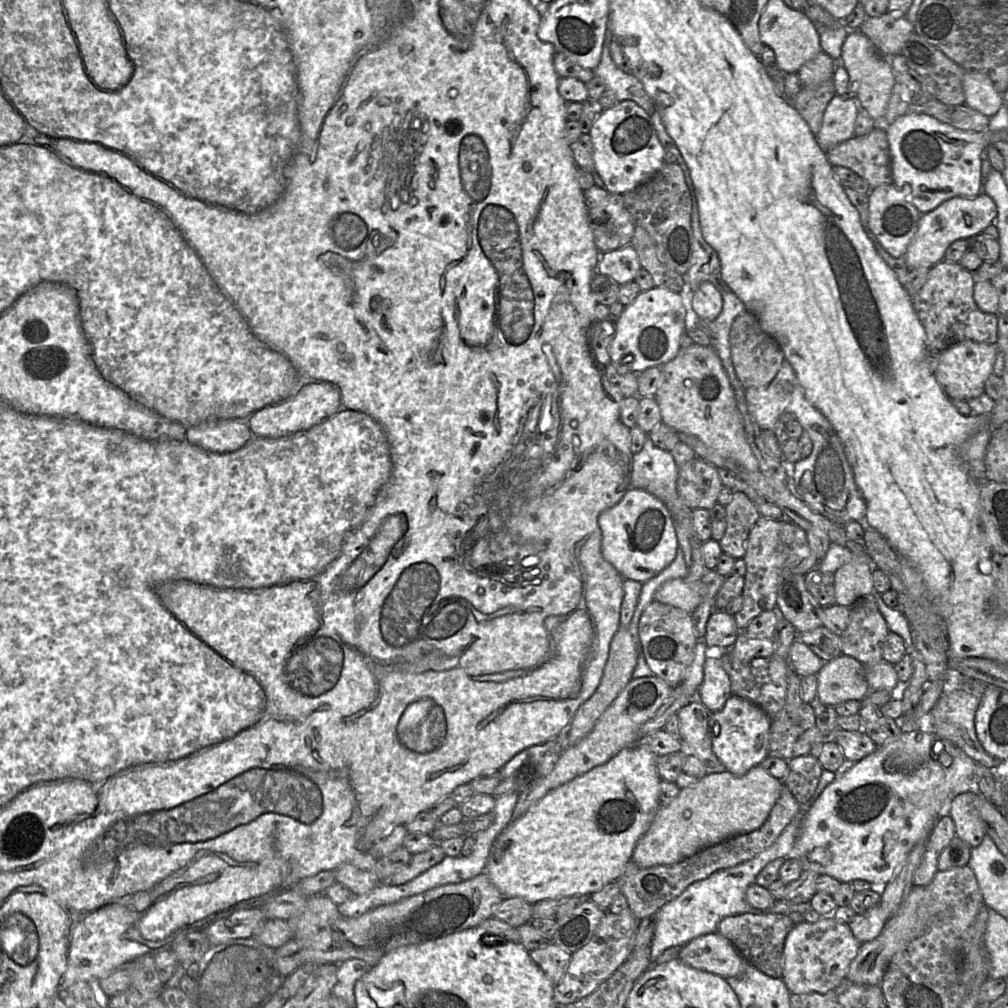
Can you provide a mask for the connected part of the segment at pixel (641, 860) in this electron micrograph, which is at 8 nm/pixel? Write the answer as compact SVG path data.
M759 765L752 767L742 776L728 772L707 774L696 784L680 789L679 794L671 802L660 805L647 831L636 843L631 859L642 868L671 865L706 847L749 832L759 827L766 820L779 798L782 786L781 780L770 775Z

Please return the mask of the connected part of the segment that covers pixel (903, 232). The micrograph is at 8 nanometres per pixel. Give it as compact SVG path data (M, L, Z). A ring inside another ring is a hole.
M894 184L883 185L871 190L869 194L868 225L881 246L895 258L902 258L913 239L921 213L911 203L906 193Z

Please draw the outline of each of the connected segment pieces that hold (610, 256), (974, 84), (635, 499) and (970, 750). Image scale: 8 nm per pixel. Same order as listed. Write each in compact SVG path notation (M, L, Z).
M629 244L620 249L601 253L597 271L622 285L634 281L641 267L636 250Z
M964 71L965 104L987 117L997 113L1003 105L1003 94L993 86L988 75L978 71Z
M630 487L617 504L599 515L598 524L602 533L602 555L624 579L644 583L658 575L676 557L679 543L674 520L666 505L659 498L643 489Z
M948 668L941 679L944 680L944 691L935 706L928 712L931 713L933 719L933 732L939 739L947 739L957 745L976 763L988 768L996 768L1004 760L990 756L984 750L976 734L975 715L981 698L967 693L959 687L959 680L968 678L964 678L952 668Z

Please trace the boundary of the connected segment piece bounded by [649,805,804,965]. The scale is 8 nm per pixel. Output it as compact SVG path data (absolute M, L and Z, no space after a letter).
M800 805L800 812L797 813L797 815L791 820L791 822L783 829L783 831L780 833L780 835L778 836L778 838L774 841L774 843L772 845L770 845L769 847L767 847L766 849L764 849L762 852L758 853L756 856L754 856L753 858L751 858L750 860L744 861L736 866L733 867L729 867L729 868L725 868L725 869L721 869L718 870L714 873L712 873L709 877L707 877L706 879L703 880L699 880L696 881L692 884L690 884L685 890L684 892L679 895L677 898L673 899L672 901L666 903L663 907L661 907L655 914L654 914L654 918L655 918L655 929L653 932L653 936L651 939L651 942L649 944L649 958L650 958L650 965L651 963L656 959L656 957L658 955L660 955L665 949L668 949L670 947L673 946L683 946L685 945L687 942L689 942L691 939L698 937L700 935L703 934L708 934L708 933L712 933L712 932L716 932L717 931L717 927L718 924L721 922L721 920L723 920L725 917L727 916L732 916L732 915L737 915L737 914L742 914L742 913L753 913L753 914L763 914L763 911L761 909L756 909L753 908L746 900L746 889L748 888L748 886L750 884L756 883L755 879L756 876L759 874L759 872L772 860L775 860L777 858L783 858L786 857L790 851L792 850L792 847L795 843L797 834L799 832L799 828L801 826L802 820L804 817L804 809L801 810L801 805Z

